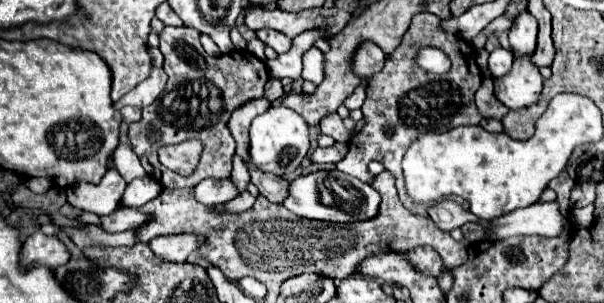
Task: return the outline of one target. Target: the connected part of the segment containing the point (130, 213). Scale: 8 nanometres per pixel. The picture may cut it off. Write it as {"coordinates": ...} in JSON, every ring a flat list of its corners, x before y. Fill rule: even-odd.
{"coordinates":[[118,208,110,216,102,216,102,228,106,232,124,232,124,230,138,230,150,220,146,212,140,210,128,210,128,208]]}

